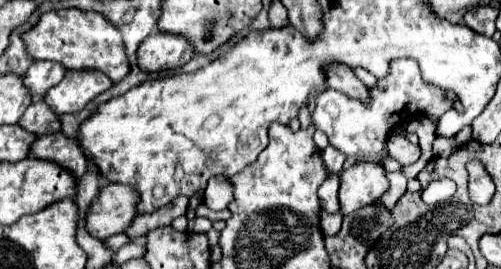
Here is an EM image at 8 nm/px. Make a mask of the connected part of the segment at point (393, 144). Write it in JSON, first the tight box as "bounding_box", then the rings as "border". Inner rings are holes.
{"bounding_box":[386,135,420,165],"border":[[[400,135],[390,136],[386,141],[386,151],[392,159],[400,161],[402,165],[412,165],[420,159],[420,145],[411,143]]]}

